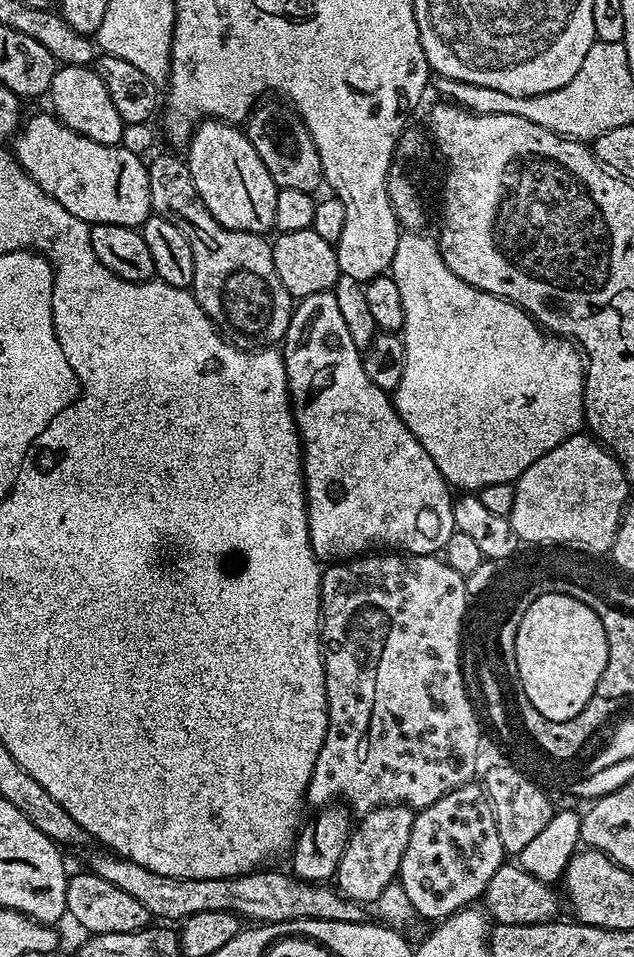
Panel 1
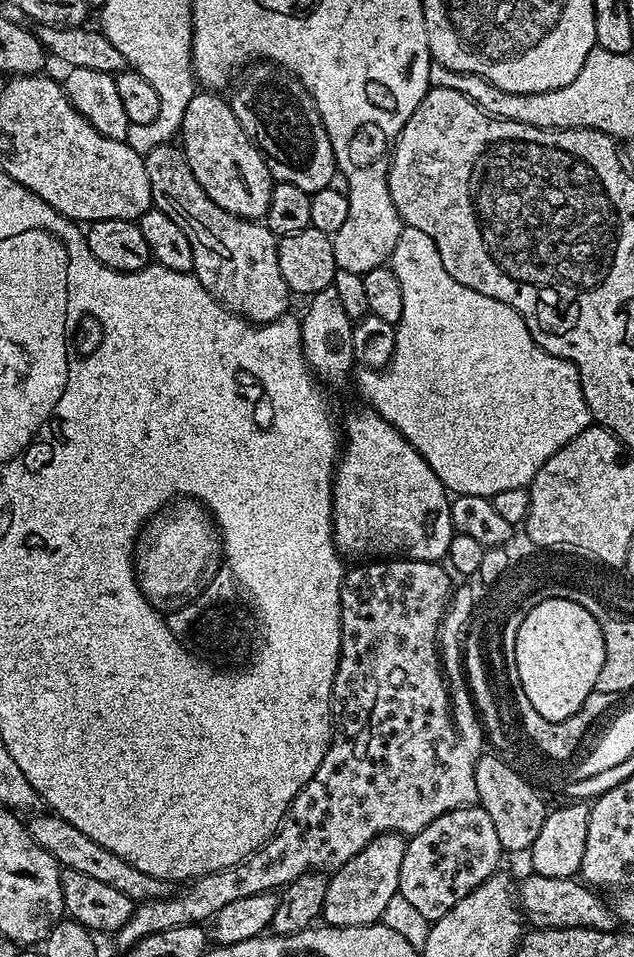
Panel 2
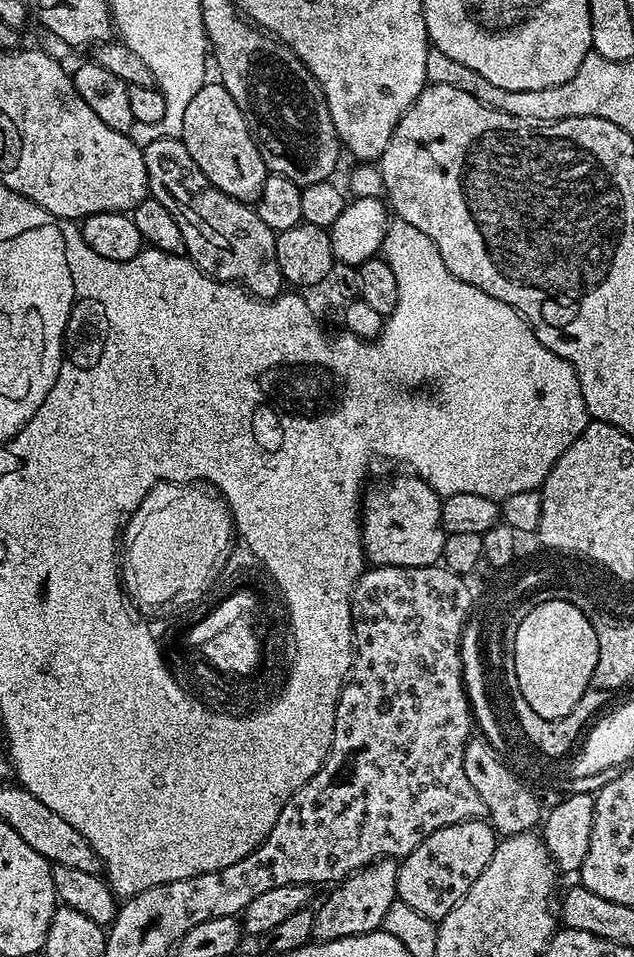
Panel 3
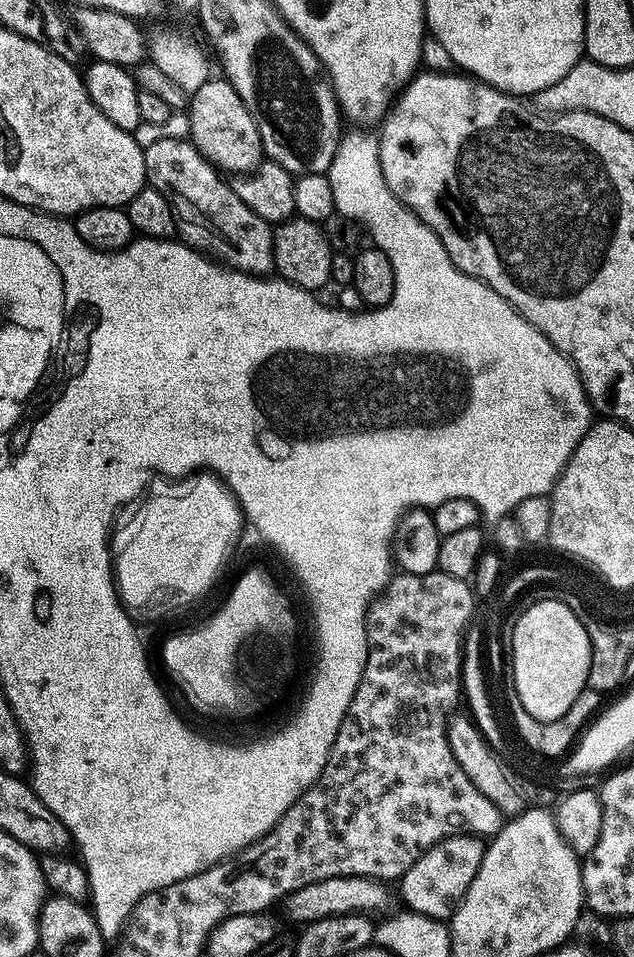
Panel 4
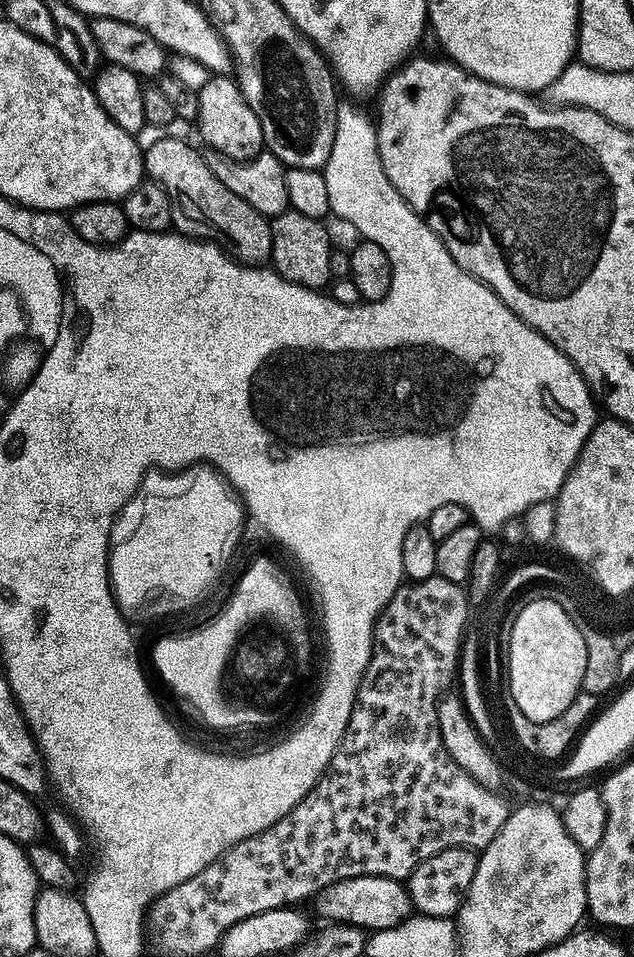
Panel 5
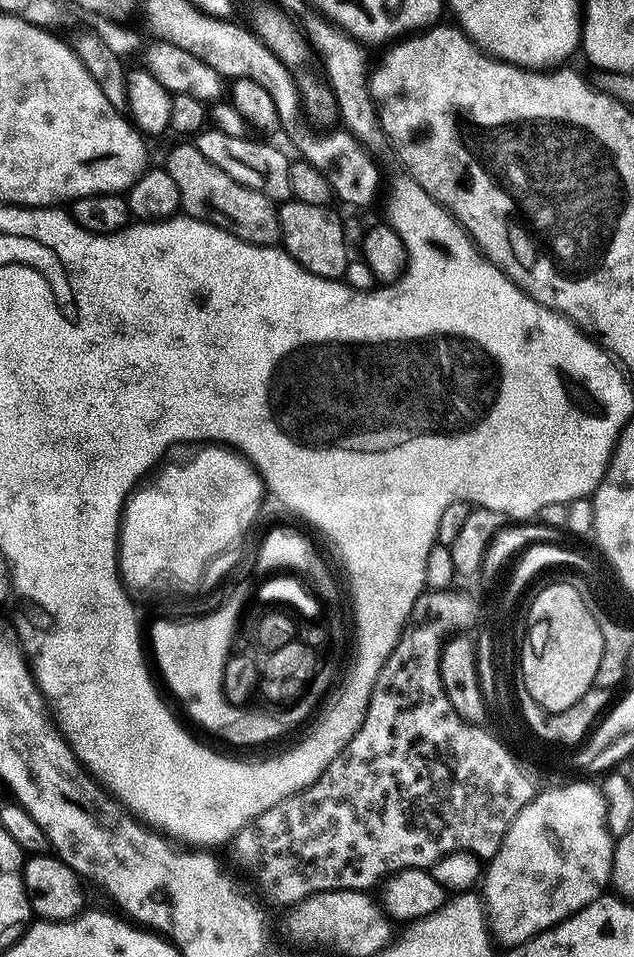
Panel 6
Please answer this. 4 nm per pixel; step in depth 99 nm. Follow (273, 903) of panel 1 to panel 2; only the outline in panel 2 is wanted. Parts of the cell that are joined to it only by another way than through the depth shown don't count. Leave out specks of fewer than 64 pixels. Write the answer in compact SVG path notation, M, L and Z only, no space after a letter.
M33 815L27 821L28 833L32 835L34 842L38 842L38 846L42 846L42 850L46 850L46 854L53 856L61 868L78 870L78 874L86 874L86 878L106 882L106 886L114 886L114 890L126 894L126 898L130 898L134 902L161 900L164 896L172 895L173 881L142 874L142 870L138 870L138 866L130 866L130 862L126 862L122 858L118 858L118 854L106 850L106 846L98 846L98 842L94 842L94 838L86 838L86 834L82 834L82 830L78 830L61 816L40 815Z

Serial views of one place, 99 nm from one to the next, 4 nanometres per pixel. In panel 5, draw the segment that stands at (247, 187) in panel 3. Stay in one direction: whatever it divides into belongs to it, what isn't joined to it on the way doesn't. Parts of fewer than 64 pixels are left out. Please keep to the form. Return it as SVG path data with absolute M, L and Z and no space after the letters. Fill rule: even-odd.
M228 74L209 75L208 81L195 93L196 118L198 136L205 141L207 147L220 152L228 160L251 160L260 155L265 147L264 135L259 118L246 102L239 84ZM200 123L200 126L199 126Z

